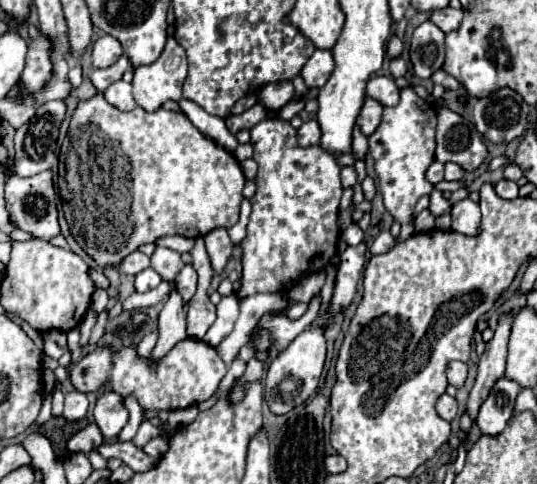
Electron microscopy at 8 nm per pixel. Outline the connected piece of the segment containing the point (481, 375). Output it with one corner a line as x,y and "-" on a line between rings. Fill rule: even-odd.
513,311
503,313
499,317
493,339
485,343
485,351
483,351
481,361
479,361
479,373
477,373
475,385
473,385
473,389
469,393
469,401
467,401
467,413
471,415
471,419
475,419
479,407
485,401
485,397
489,395
489,389
493,387
493,383
505,373
507,343
509,343
513,317
515,317

